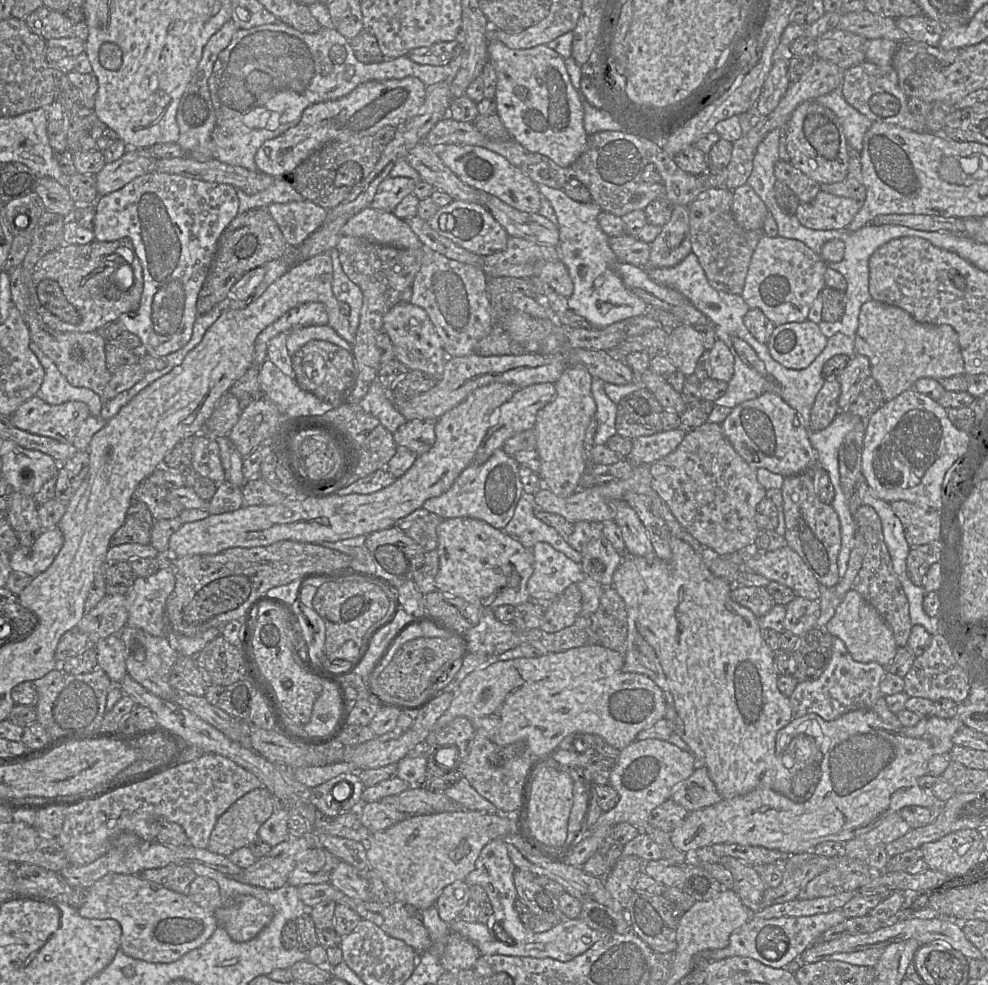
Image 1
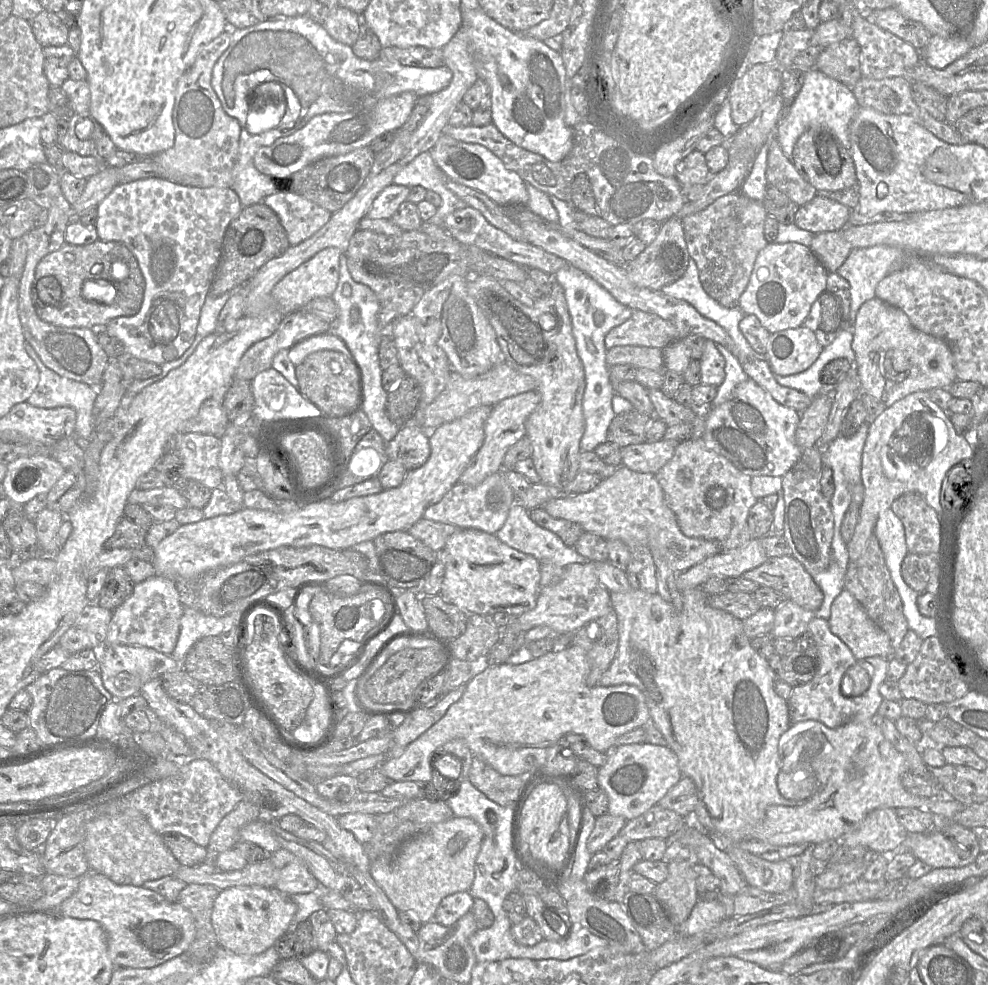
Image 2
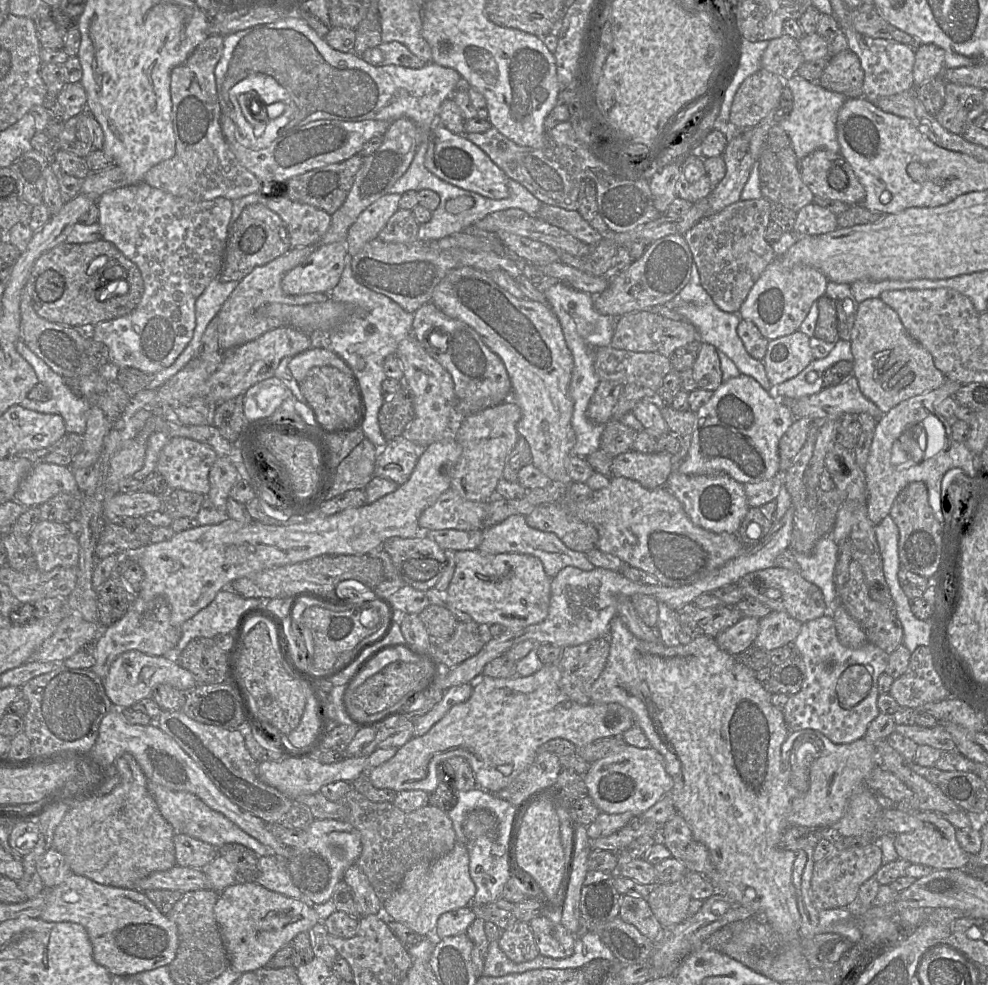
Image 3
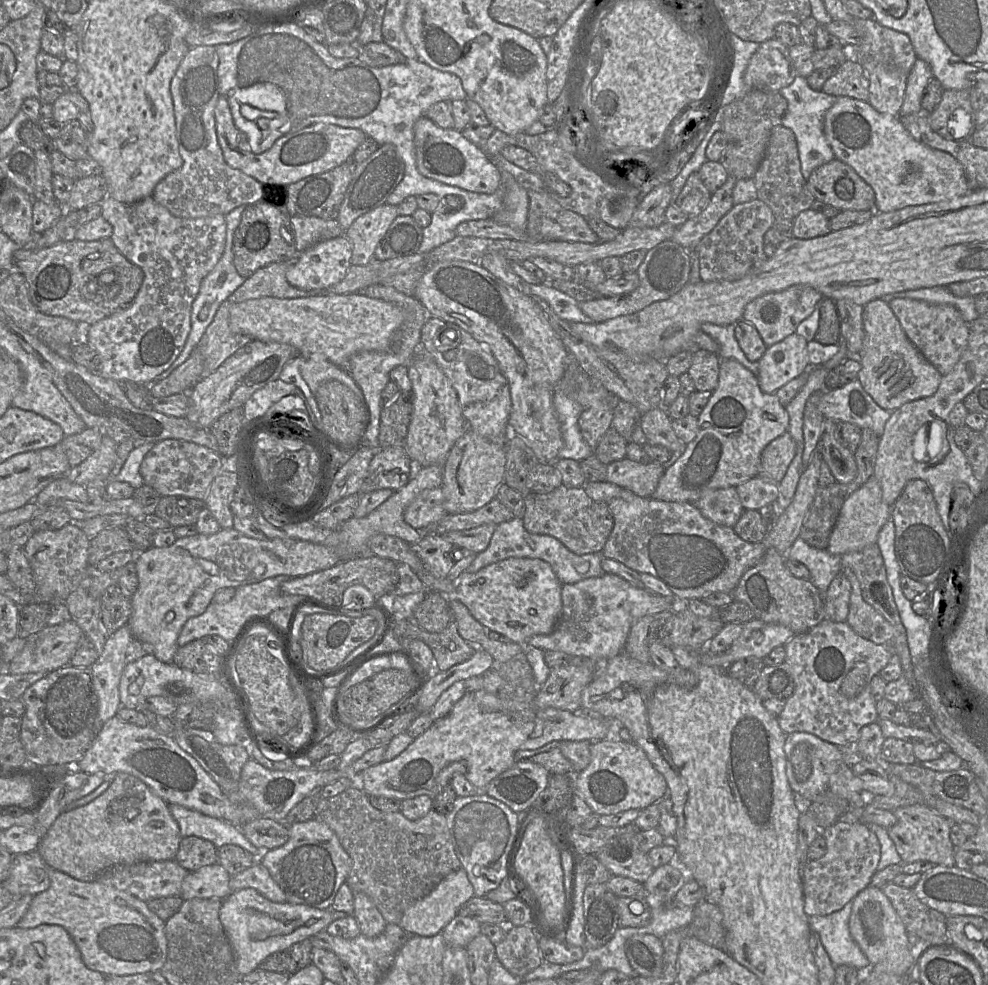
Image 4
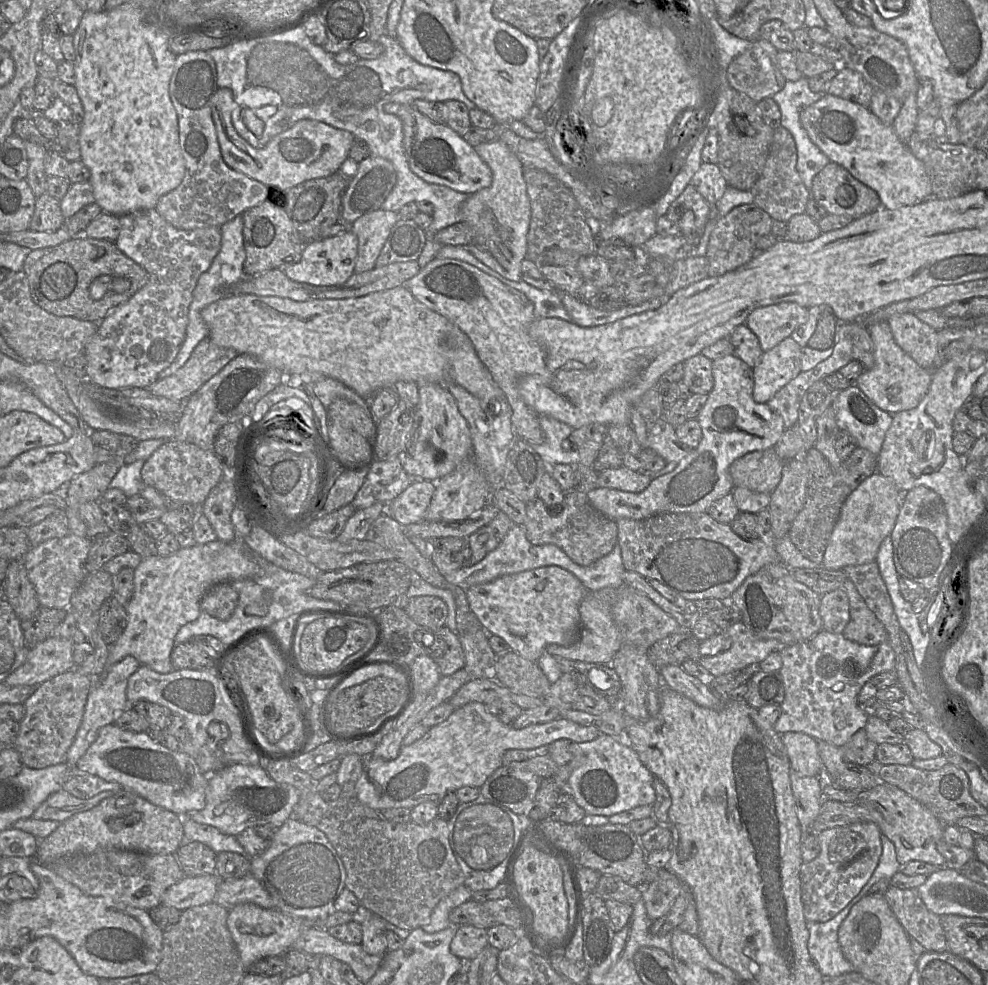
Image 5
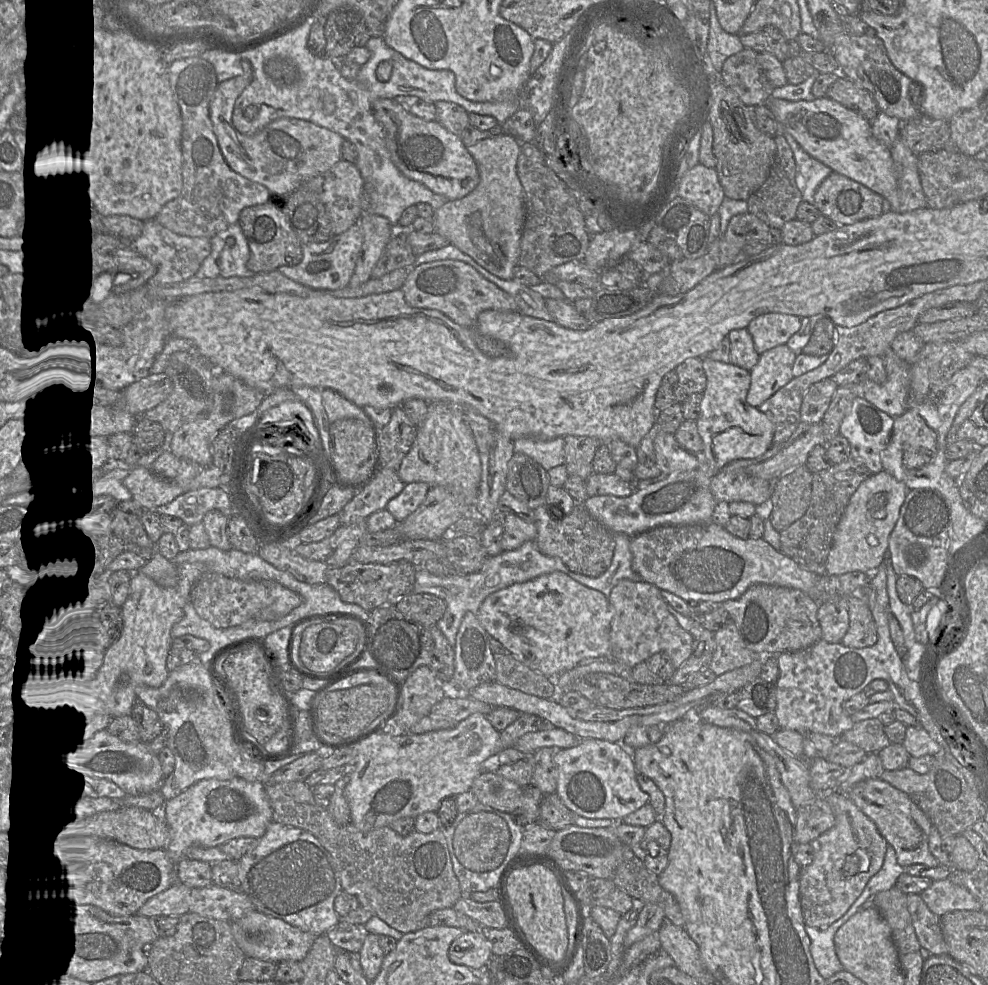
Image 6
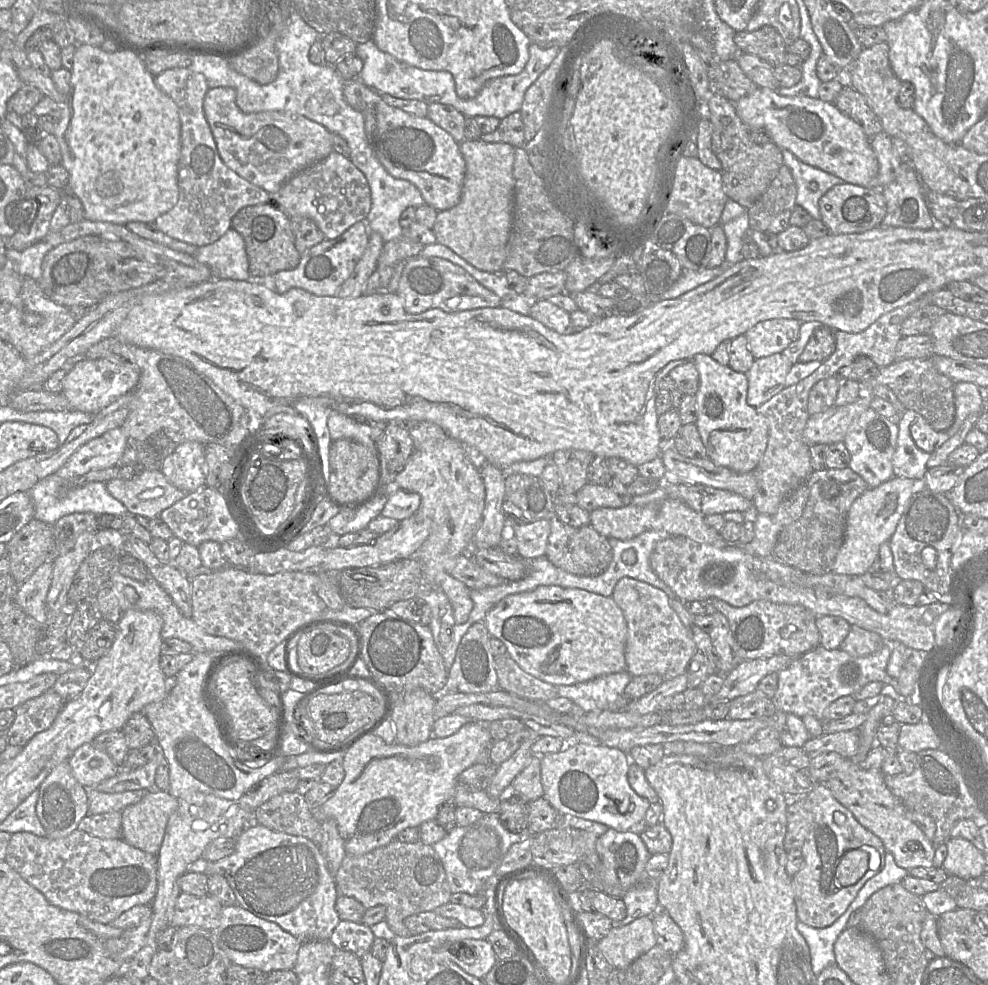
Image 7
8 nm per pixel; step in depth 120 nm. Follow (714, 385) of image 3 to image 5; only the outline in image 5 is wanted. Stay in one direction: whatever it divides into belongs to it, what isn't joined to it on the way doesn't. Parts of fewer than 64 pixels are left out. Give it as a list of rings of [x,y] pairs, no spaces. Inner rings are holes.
[[[699,353],[685,361],[682,380],[692,394],[709,394],[714,387],[712,360]]]

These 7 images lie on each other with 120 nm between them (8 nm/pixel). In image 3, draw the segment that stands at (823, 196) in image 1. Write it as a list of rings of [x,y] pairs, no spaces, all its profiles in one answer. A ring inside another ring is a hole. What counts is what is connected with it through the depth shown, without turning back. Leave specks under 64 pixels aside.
[[[812,202],[797,212],[793,228],[794,233],[809,236],[830,233],[838,228],[837,216]]]

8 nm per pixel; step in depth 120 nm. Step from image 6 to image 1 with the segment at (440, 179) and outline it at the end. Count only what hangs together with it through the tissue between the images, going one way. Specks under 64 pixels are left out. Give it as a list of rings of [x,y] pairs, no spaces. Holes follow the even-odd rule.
[[[447,145],[438,149],[438,154],[463,183],[495,196],[519,211],[538,213],[541,192],[537,184],[503,156],[474,145]]]

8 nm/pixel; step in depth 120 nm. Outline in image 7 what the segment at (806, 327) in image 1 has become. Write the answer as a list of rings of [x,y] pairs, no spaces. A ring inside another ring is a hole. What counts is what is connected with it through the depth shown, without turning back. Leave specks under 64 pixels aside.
[[[783,353],[755,359],[747,373],[747,403],[757,408],[770,400],[785,386],[792,363]]]

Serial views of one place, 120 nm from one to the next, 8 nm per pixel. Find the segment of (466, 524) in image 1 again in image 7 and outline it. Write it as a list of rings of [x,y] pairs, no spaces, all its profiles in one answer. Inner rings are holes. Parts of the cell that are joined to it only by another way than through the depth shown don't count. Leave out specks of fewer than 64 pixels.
[[[539,586],[531,591],[503,598],[487,613],[484,624],[490,636],[505,644],[507,654],[525,672],[554,686],[583,683],[627,670],[627,622],[612,597],[578,588]]]

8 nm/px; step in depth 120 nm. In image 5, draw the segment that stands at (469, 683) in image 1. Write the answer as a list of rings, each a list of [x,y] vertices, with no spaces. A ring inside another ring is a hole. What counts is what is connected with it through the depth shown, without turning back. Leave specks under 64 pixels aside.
[[[469,702],[456,708],[445,721],[429,728],[414,743],[402,746],[395,759],[364,758],[355,786],[356,797],[377,811],[399,807],[412,809],[426,801],[438,804],[446,794],[461,787],[480,788],[502,766],[502,757],[507,750],[535,749],[560,739],[583,743],[594,740],[600,734],[595,727],[582,726],[565,718],[515,729],[492,715],[485,704]]]

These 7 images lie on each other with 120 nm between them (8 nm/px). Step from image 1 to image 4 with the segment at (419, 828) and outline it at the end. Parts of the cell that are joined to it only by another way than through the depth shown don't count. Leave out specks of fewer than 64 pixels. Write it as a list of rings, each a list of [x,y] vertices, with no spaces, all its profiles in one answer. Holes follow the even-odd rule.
[[[462,867],[447,875],[427,896],[411,905],[404,912],[399,926],[410,935],[434,936],[442,932],[444,927],[458,914],[460,907],[473,896],[473,885]]]

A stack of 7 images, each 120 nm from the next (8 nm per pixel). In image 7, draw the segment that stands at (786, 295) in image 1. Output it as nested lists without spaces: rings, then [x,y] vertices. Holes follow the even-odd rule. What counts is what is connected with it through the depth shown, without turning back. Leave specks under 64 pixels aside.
[[[769,319],[750,328],[745,336],[755,359],[782,353],[799,337],[801,322],[796,319]]]

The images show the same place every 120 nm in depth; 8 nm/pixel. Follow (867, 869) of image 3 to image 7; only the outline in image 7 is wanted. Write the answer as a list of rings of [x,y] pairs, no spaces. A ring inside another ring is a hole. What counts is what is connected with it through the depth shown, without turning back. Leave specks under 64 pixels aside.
[[[824,784],[812,790],[805,799],[805,808],[812,813],[813,822],[801,851],[804,858],[803,867],[792,878],[796,914],[799,921],[815,927],[823,928],[833,924],[849,907],[864,884],[880,870],[867,871],[854,885],[837,888],[834,876],[843,855],[863,845],[875,848],[880,854],[880,867],[885,861],[885,847],[875,834],[863,827],[852,812],[838,802],[829,788]],[[842,812],[846,816],[843,825],[835,823],[833,815]]]

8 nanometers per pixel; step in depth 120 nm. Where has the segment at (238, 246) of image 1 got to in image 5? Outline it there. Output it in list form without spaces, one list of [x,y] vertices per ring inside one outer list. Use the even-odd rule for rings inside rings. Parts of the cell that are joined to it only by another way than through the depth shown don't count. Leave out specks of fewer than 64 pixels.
[[[265,200],[261,204],[246,210],[243,218],[243,242],[246,253],[243,272],[247,275],[260,275],[269,270],[284,268],[298,263],[306,242],[302,240],[297,229],[284,208]]]

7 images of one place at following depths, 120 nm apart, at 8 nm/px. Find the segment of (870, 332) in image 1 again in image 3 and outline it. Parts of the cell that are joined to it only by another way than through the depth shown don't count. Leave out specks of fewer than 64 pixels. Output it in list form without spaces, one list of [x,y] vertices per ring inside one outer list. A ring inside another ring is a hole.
[[[870,298],[859,304],[852,329],[851,350],[854,356],[853,376],[857,378],[861,392],[883,413],[904,400],[939,388],[946,381],[944,374],[934,365],[929,351],[908,334],[897,312],[880,298]]]

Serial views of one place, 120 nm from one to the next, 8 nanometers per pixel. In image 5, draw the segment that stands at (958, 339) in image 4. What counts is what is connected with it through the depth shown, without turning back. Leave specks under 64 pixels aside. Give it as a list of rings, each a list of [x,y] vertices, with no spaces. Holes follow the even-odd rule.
[[[915,313],[895,314],[888,323],[896,343],[921,367],[933,369],[938,354],[938,331],[922,322]]]

